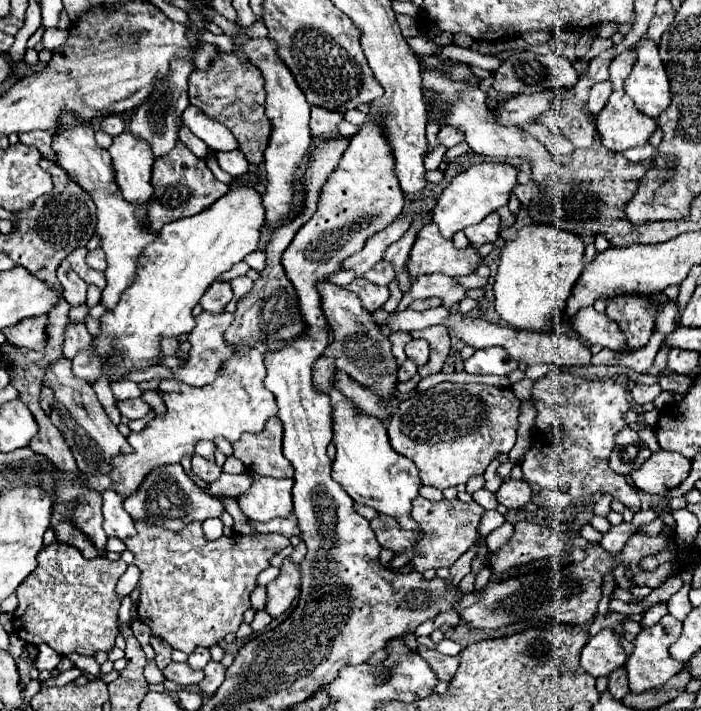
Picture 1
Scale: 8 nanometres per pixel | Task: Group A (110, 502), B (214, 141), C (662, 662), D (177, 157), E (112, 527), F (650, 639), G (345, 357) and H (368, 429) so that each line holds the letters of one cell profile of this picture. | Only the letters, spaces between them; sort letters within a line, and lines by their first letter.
A E
B
C F
D
G
H

